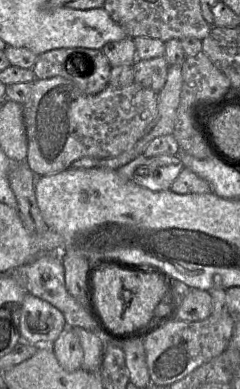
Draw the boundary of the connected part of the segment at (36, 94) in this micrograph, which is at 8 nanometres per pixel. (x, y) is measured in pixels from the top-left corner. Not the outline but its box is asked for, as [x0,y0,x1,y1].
[23,77,158,177]

